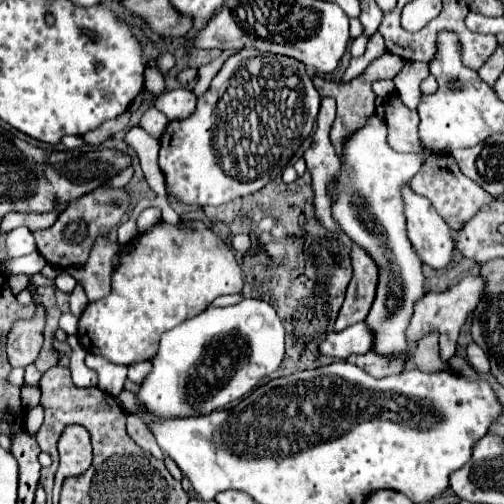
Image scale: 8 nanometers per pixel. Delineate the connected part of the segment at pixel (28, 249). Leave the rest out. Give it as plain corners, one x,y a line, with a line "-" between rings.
18,227
10,231
6,237
6,245
8,245
8,257
22,257
36,251
36,241
28,227

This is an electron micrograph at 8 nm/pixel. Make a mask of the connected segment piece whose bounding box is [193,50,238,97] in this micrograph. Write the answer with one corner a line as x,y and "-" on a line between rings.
236,50
222,51
221,55
217,59
213,60
198,70
197,82
193,88
193,93
197,97
204,94
209,89
211,81
222,68
224,61
226,61
230,55
233,55
237,52
238,51

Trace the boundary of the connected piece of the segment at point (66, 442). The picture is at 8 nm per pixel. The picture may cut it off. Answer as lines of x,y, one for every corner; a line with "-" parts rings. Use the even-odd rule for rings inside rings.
68,425
60,435
58,451
59,466
62,466
62,469
58,469
54,477
56,497
60,493
62,479
70,475
82,475
92,463
92,443
88,431
80,425

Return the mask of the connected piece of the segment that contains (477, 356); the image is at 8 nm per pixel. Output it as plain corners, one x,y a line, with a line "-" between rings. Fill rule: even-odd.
470,343
470,345
466,347
466,357
468,357
470,367
472,367
476,373
490,373
488,355
484,355
484,351
482,351
476,343

